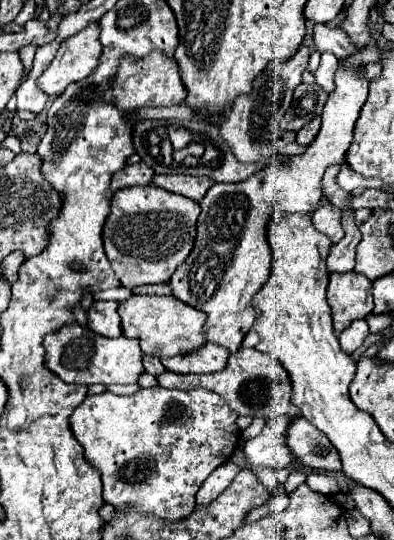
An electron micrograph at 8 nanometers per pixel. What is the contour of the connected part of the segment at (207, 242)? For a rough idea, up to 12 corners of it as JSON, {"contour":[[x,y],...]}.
{"contour":[[339,60],[303,154],[199,202],[171,292],[237,352],[271,274],[269,222],[315,212],[369,80]]}

